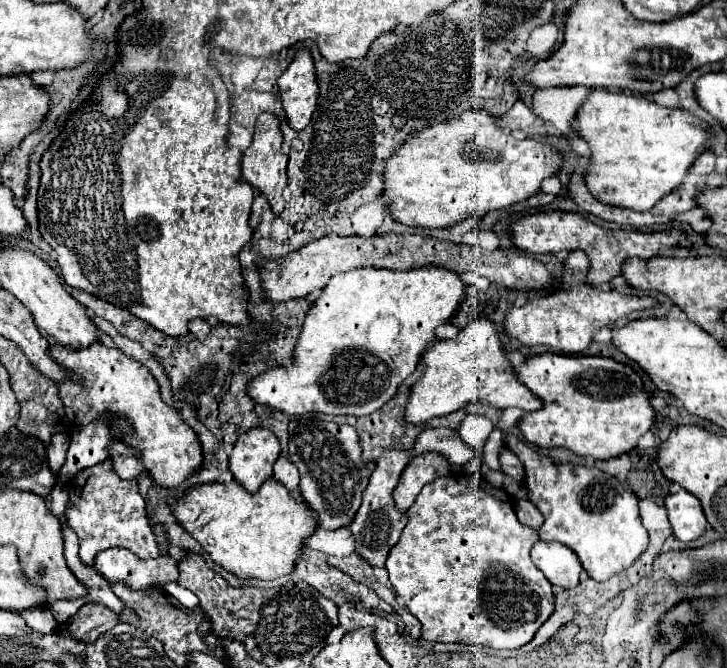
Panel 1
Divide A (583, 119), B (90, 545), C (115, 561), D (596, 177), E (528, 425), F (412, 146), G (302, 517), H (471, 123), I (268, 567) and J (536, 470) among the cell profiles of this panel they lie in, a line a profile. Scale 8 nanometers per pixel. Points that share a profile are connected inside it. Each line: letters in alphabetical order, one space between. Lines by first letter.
A D
B
C
E
F H
G I
J

